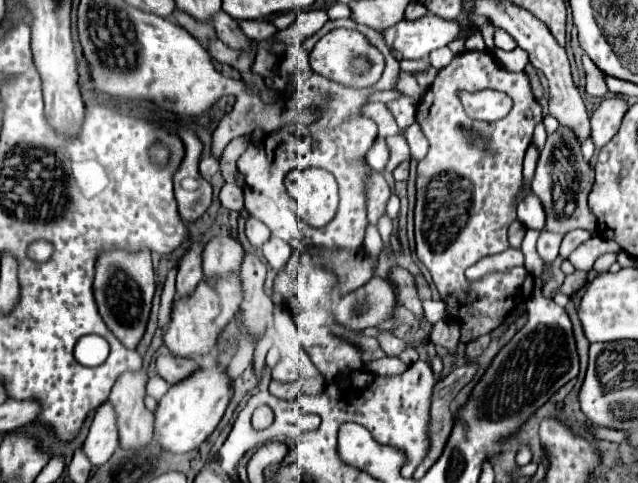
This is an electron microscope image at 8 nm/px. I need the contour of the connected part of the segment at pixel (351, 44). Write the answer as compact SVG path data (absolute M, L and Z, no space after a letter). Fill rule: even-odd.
M334 29L330 33L326 33L324 39L320 39L310 55L310 65L316 73L322 73L324 77L330 77L334 81L340 81L344 85L352 85L352 87L368 87L374 85L382 71L384 71L384 57L378 49L374 49L358 31L350 31L350 29ZM356 53L364 53L364 57L368 57L368 61L372 61L372 69L368 69L368 73L364 73L364 77L352 77L352 73L348 73L348 61L352 61L352 57L356 57Z

